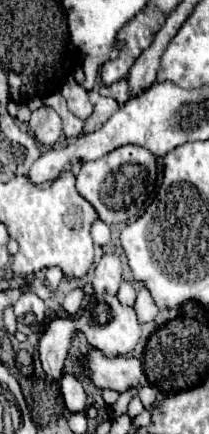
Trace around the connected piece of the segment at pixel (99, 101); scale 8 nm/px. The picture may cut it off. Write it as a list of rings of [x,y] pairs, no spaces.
[[[89,92],[91,96],[91,102],[93,102],[93,108],[95,112],[85,120],[85,128],[83,128],[83,134],[91,134],[95,130],[99,130],[99,126],[103,126],[113,114],[115,110],[119,108],[117,102],[113,98],[105,98],[105,96],[99,96],[97,92]]]

